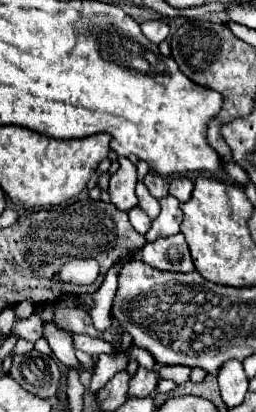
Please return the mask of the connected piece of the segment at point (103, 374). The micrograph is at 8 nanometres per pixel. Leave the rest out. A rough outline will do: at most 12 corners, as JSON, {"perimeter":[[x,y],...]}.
{"perimeter":[[127,353],[117,359],[99,355],[89,389],[99,391],[115,373],[125,369]]}

